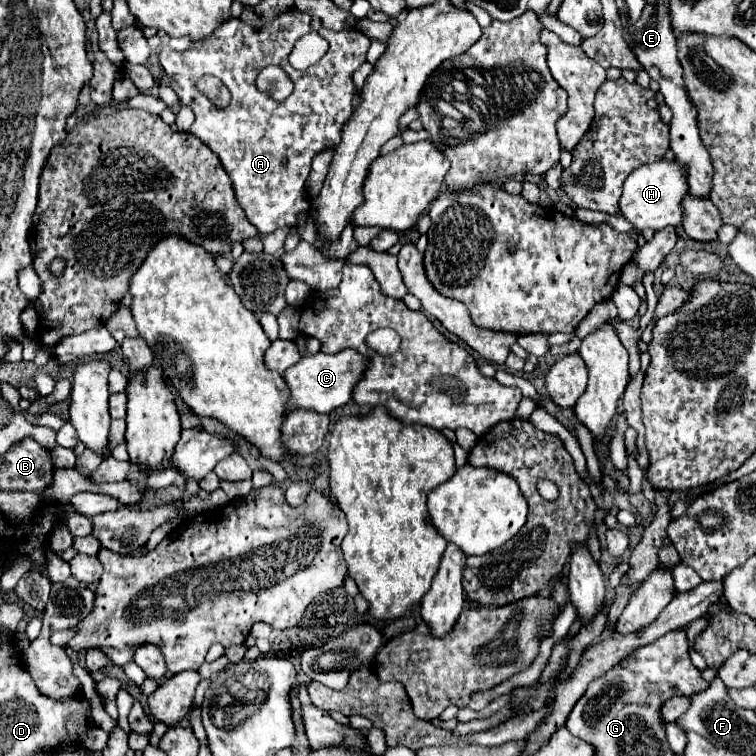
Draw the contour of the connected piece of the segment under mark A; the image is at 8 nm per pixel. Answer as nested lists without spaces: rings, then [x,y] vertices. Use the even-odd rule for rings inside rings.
[[[286,9],[272,19],[262,15],[258,15],[258,19],[262,23],[260,29],[256,29],[248,21],[232,17],[224,21],[210,37],[198,43],[192,43],[192,47],[186,51],[174,51],[170,47],[162,49],[160,63],[164,73],[170,79],[170,87],[176,91],[180,101],[188,105],[196,115],[196,121],[192,125],[192,135],[196,135],[204,145],[208,145],[222,161],[226,173],[232,179],[236,199],[242,205],[248,221],[262,235],[270,235],[284,227],[298,227],[298,215],[310,211],[310,197],[306,193],[306,177],[310,173],[310,163],[320,151],[338,147],[342,139],[342,129],[350,121],[350,117],[354,115],[354,109],[360,103],[360,91],[352,81],[352,73],[366,61],[370,39],[356,27],[342,29],[342,31],[320,27],[318,33],[330,43],[330,49],[318,63],[310,65],[304,71],[298,71],[288,63],[288,55],[294,47],[294,41],[298,41],[302,35],[312,31],[312,25],[310,25],[312,17],[306,13],[300,13],[298,9]],[[266,65],[282,67],[294,83],[294,93],[282,103],[272,101],[268,95],[260,93],[254,85],[256,73]],[[206,73],[218,77],[230,89],[232,101],[226,109],[214,107],[210,99],[196,89],[196,81]]]

